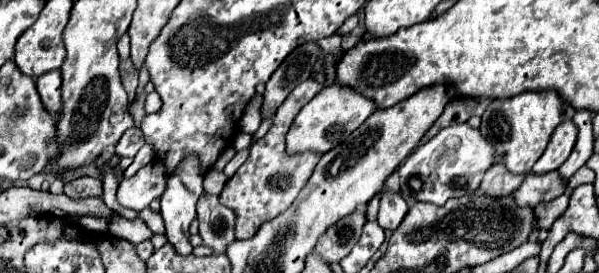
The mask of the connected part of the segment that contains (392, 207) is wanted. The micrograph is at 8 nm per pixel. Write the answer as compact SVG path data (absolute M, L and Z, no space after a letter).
M383 191L383 197L379 201L379 213L377 213L377 223L387 229L387 231L395 231L399 227L399 223L403 221L405 213L407 213L407 203L401 197L401 193L393 193L393 191Z

